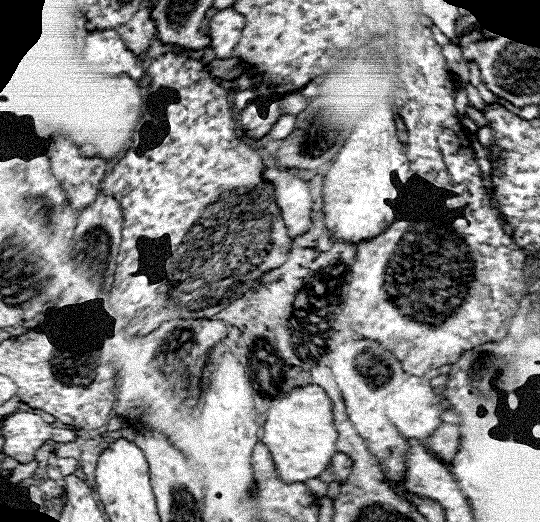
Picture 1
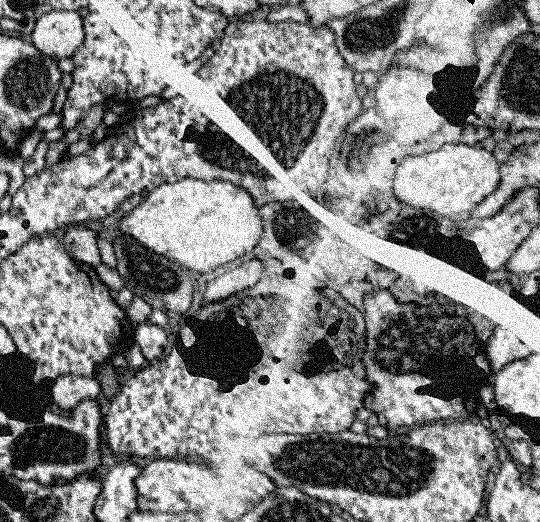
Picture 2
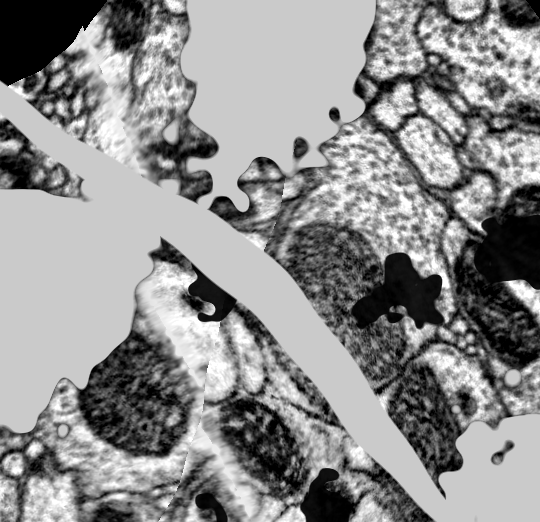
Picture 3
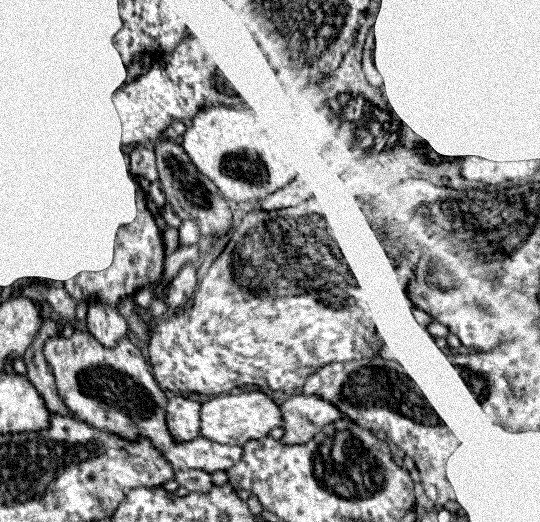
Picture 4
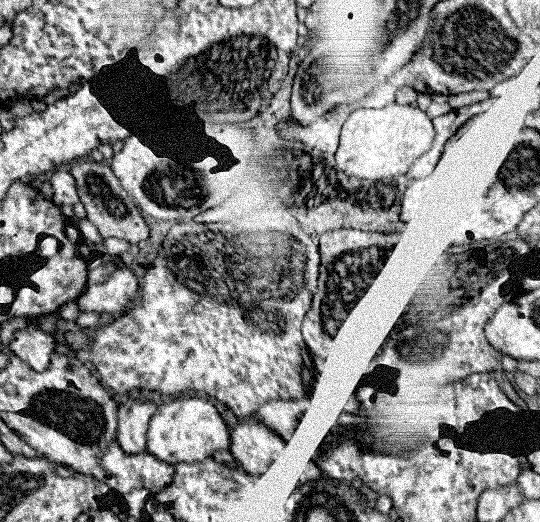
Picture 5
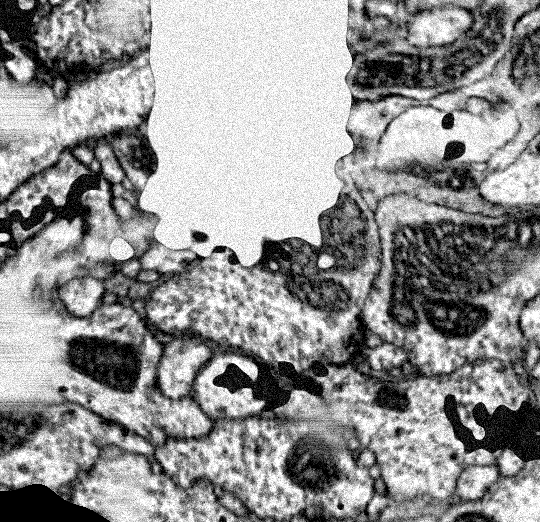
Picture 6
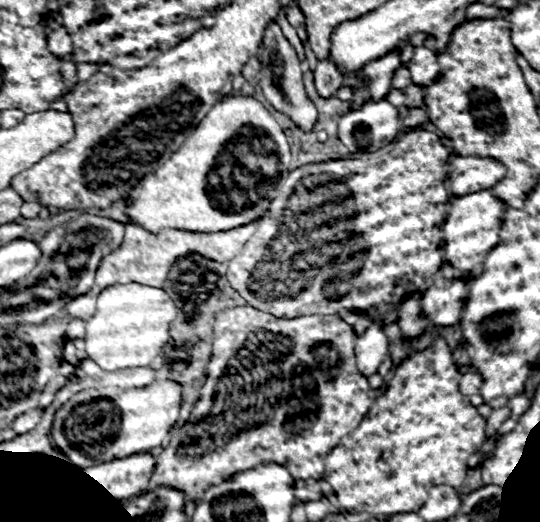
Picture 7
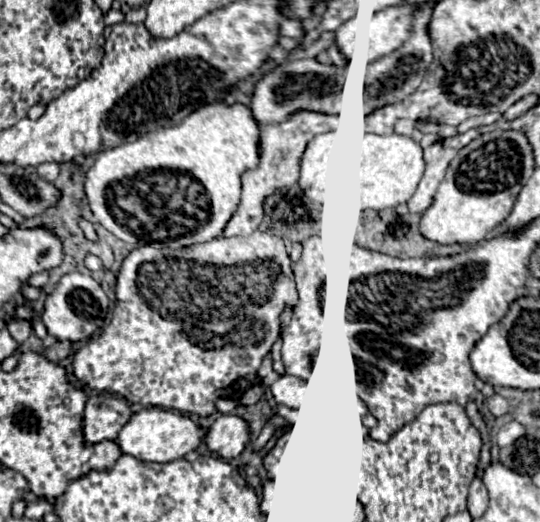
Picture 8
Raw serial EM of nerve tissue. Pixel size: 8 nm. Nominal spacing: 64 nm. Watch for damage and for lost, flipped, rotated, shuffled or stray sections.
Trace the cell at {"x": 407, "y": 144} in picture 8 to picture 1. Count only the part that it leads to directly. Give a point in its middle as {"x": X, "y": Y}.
{"x": 298, "y": 431}

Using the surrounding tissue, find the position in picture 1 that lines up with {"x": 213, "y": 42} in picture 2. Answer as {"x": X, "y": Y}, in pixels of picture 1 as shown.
{"x": 516, "y": 231}

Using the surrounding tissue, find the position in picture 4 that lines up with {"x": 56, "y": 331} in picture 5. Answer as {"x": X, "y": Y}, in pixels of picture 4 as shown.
{"x": 125, "y": 313}

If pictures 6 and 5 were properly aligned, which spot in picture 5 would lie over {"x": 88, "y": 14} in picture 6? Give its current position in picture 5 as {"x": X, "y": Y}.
{"x": 27, "y": 51}

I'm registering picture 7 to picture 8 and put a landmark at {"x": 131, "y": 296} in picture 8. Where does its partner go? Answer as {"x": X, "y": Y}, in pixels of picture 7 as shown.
{"x": 342, "y": 171}

